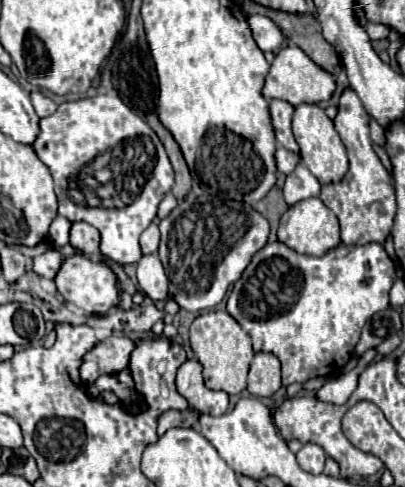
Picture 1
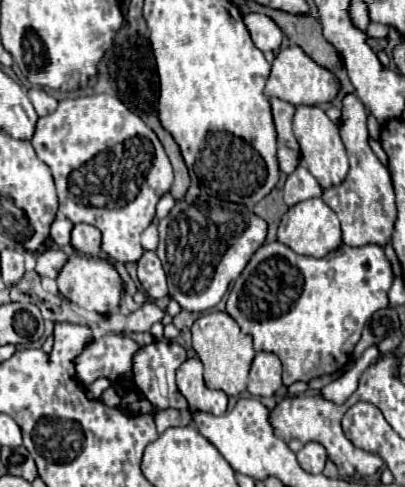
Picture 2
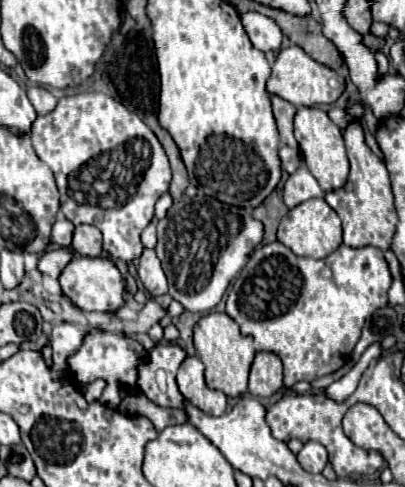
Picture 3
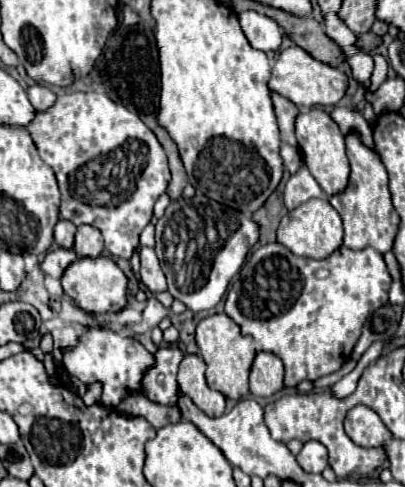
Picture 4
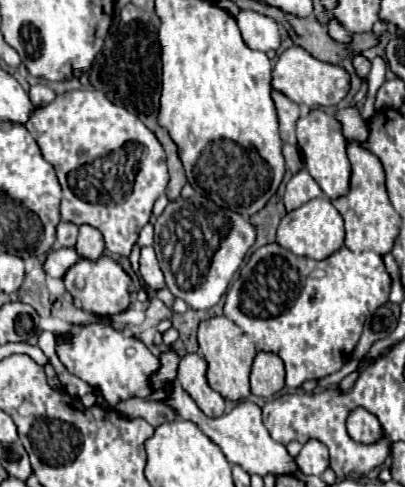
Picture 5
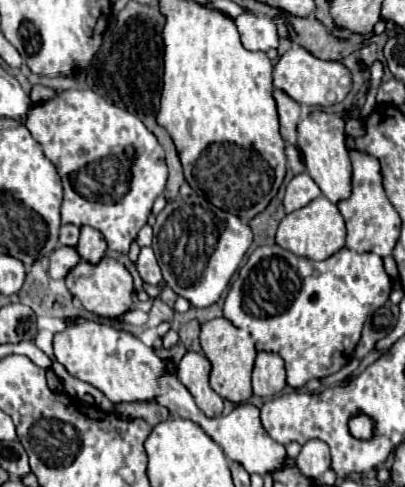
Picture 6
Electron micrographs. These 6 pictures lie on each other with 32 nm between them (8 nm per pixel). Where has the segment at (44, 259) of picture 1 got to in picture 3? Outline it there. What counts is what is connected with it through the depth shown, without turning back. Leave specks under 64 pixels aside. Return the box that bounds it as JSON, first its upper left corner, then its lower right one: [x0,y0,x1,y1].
[38,248,74,278]

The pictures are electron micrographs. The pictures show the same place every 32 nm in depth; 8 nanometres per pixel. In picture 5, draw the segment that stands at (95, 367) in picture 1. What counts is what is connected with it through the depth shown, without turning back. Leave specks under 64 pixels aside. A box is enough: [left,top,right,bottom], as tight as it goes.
[56,324,160,406]

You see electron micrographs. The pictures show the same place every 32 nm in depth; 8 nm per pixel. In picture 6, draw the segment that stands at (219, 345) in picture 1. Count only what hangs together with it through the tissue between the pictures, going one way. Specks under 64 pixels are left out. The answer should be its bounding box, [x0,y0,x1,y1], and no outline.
[200,318,256,404]

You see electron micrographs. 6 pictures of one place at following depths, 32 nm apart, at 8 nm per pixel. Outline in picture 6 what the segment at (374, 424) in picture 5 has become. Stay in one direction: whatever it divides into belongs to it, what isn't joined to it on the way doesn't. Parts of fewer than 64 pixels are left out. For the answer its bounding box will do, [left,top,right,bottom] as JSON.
[350,414,372,438]

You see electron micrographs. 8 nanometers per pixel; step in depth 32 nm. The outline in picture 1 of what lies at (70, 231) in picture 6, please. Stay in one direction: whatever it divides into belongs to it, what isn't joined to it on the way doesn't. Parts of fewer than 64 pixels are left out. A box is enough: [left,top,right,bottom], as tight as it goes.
[50,216,72,246]

